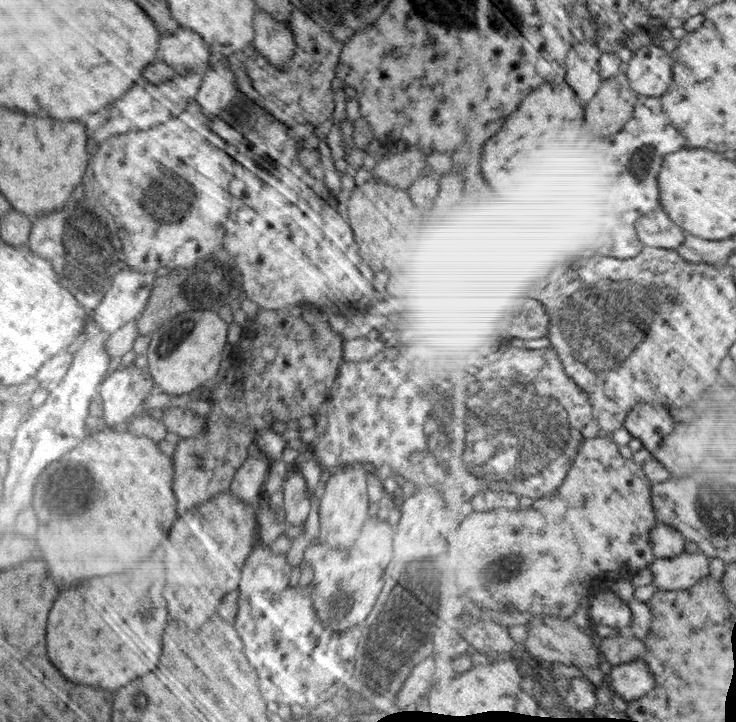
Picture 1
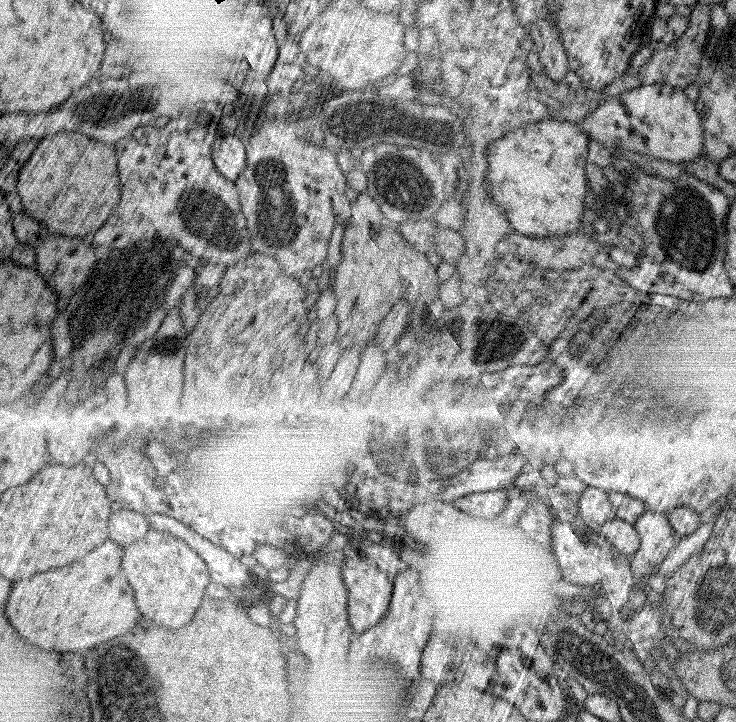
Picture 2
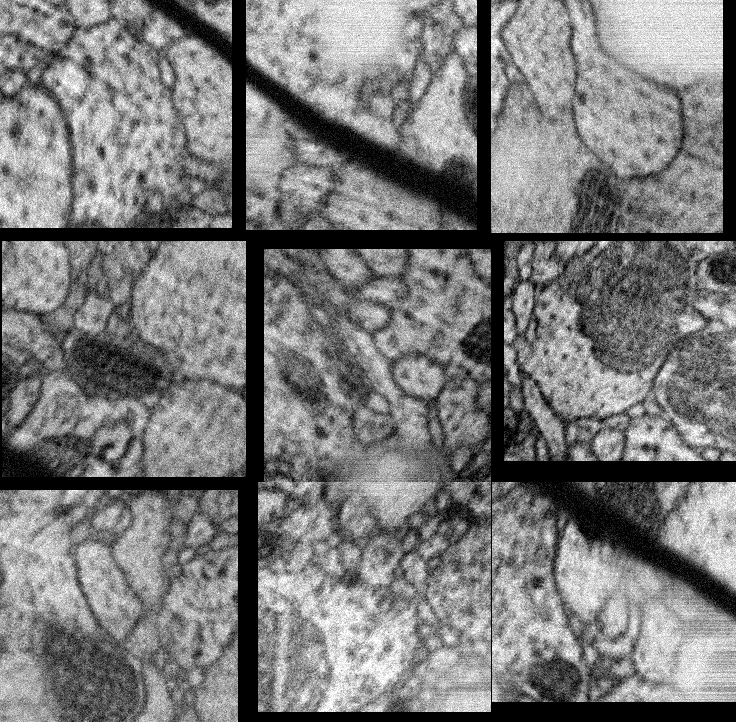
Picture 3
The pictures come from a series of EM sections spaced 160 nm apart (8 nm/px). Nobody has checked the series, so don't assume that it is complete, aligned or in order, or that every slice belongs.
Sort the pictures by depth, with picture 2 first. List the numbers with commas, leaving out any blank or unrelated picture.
2, 3, 1

